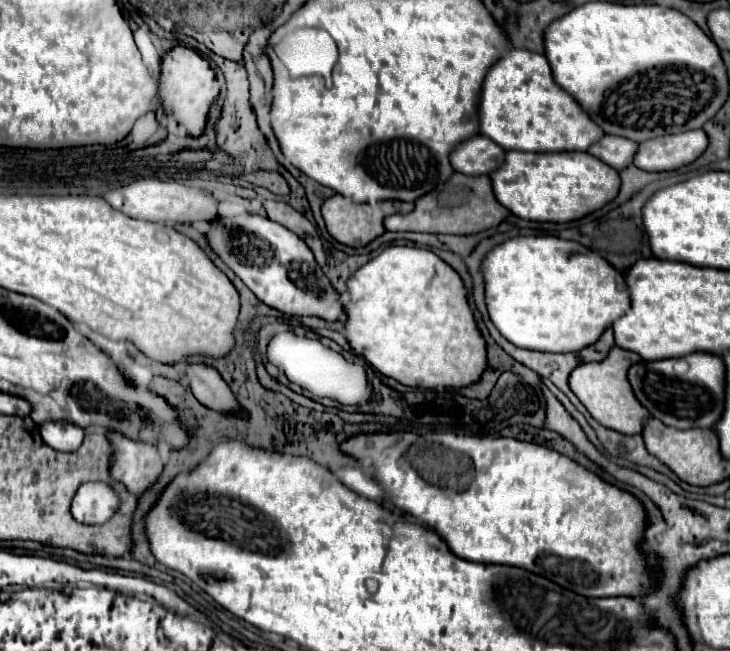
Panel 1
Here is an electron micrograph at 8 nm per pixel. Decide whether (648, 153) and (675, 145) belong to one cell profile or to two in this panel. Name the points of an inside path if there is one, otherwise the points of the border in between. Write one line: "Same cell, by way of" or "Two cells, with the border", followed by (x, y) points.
Same cell, by way of (656, 144)

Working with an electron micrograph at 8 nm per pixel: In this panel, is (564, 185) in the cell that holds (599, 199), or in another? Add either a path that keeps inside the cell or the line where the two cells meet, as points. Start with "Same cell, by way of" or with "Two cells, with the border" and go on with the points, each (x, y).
Same cell, by way of (564, 201)

